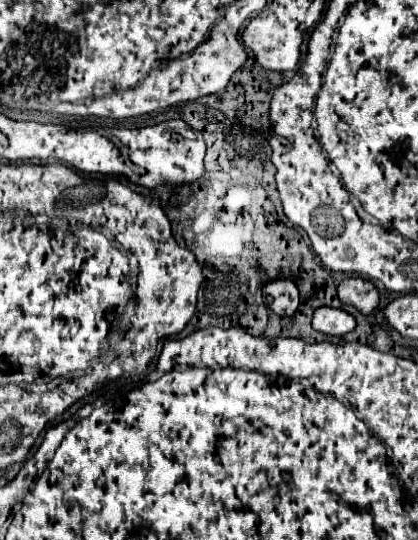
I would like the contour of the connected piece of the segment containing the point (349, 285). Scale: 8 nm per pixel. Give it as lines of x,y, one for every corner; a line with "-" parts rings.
347,278
339,284
337,296
343,304
355,306
361,314
371,314
379,304
377,288
363,278

